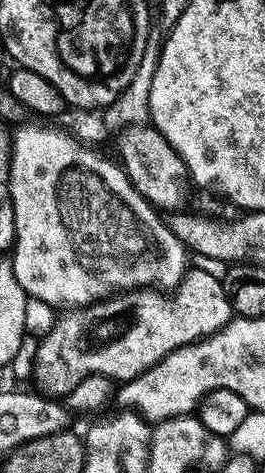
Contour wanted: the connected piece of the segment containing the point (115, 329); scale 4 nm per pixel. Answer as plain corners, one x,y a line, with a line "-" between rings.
187,269
172,292
130,288
122,296
122,314
118,314
117,297
110,296
90,303
86,322
78,322
78,314
72,308
67,309
63,318
61,315
54,327
40,338
34,354
37,393
55,400
65,399
80,380
93,374
103,374
118,384
131,382
164,360
164,356
176,352
176,348
216,333
232,317
223,279
206,270

